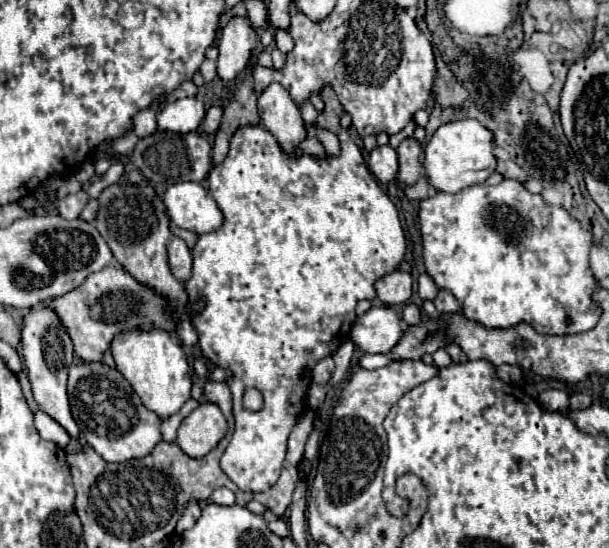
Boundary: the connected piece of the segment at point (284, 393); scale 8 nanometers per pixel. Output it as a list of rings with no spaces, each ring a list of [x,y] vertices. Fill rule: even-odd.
[[[325,85],[319,91],[325,109],[317,113],[315,123],[329,129],[331,133],[335,133],[339,137],[339,145],[341,145],[341,153],[337,157],[331,155],[323,155],[323,157],[315,157],[315,155],[297,155],[297,157],[289,157],[277,143],[277,139],[267,131],[261,129],[261,125],[247,125],[247,127],[239,127],[231,141],[229,141],[229,153],[225,157],[225,161],[221,165],[215,165],[209,173],[209,193],[215,199],[217,207],[223,213],[223,225],[211,233],[203,233],[199,235],[195,247],[191,249],[193,253],[193,275],[191,279],[185,283],[185,289],[189,293],[189,301],[197,301],[197,299],[205,299],[205,309],[201,311],[201,315],[193,315],[191,323],[195,327],[195,331],[199,333],[199,347],[201,353],[217,367],[229,369],[231,371],[231,379],[227,381],[231,393],[233,393],[233,415],[235,415],[235,431],[233,437],[225,449],[225,453],[221,455],[221,469],[225,471],[225,475],[243,491],[251,491],[251,493],[259,493],[259,491],[267,491],[269,487],[275,485],[275,481],[279,479],[281,473],[281,465],[285,459],[285,451],[287,451],[287,437],[293,429],[293,425],[297,423],[297,419],[301,415],[305,415],[309,411],[307,405],[307,389],[311,385],[311,371],[315,367],[315,363],[319,363],[323,357],[329,357],[337,351],[337,347],[349,339],[349,331],[351,331],[351,323],[355,321],[355,305],[361,299],[373,299],[375,297],[375,289],[373,283],[391,273],[393,269],[399,267],[399,263],[403,261],[405,255],[405,233],[399,221],[399,213],[397,207],[393,205],[393,201],[387,197],[387,193],[379,187],[379,183],[373,179],[371,171],[367,169],[363,157],[361,157],[361,149],[353,143],[353,139],[349,137],[349,131],[339,123],[341,115],[343,115],[343,107],[335,95],[335,91]],[[255,387],[261,391],[263,395],[263,407],[259,411],[247,411],[243,407],[243,393],[245,389]]]

